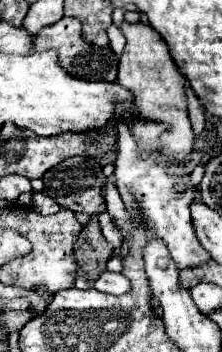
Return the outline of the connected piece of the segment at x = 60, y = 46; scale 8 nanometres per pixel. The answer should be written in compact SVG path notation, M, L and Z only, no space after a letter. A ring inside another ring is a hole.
M63 17L55 25L45 27L41 33L35 35L35 51L47 51L55 49L59 53L59 63L67 73L79 79L91 79L91 81L115 81L117 79L117 61L119 57L113 53L111 47L97 47L83 39L81 33L81 21L75 17Z

